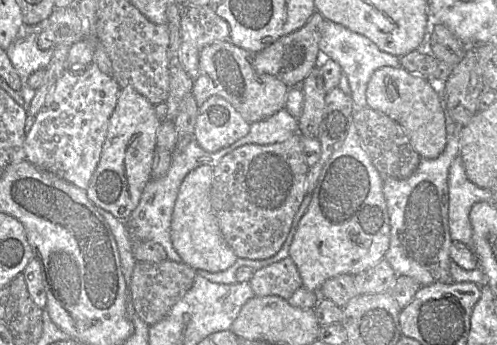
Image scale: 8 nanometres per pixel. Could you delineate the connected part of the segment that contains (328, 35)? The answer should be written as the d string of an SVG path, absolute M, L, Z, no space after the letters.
M329 20L324 21L319 49L323 58L332 59L340 65L343 74L348 79L351 88L350 96L354 107L357 109L367 106L366 90L374 71L384 66L401 67L400 57L380 50L375 43L367 37Z

